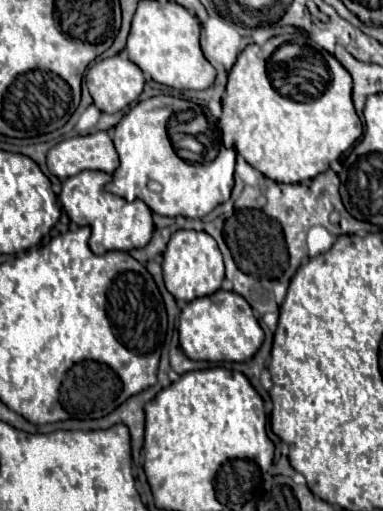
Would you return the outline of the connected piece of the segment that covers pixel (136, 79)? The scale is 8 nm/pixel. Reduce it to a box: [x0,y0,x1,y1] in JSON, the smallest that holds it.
[85,53,143,113]

